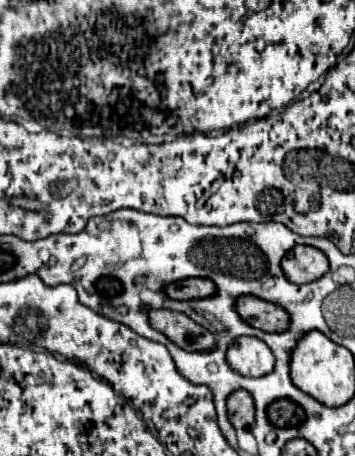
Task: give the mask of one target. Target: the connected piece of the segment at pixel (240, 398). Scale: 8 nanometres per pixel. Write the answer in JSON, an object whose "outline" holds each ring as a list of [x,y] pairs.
{"outline":[[[237,389],[227,397],[227,411],[229,411],[229,421],[235,429],[249,427],[255,421],[253,397],[245,389]]]}

